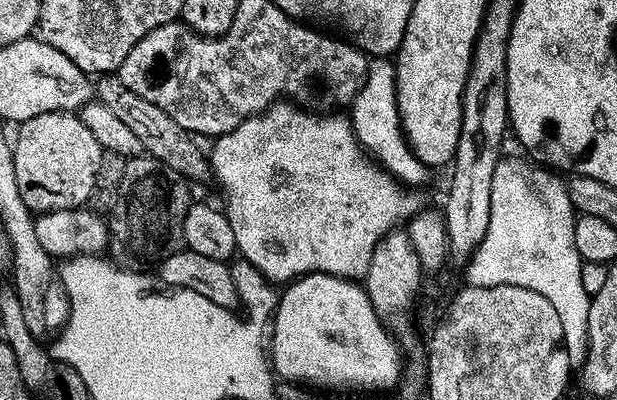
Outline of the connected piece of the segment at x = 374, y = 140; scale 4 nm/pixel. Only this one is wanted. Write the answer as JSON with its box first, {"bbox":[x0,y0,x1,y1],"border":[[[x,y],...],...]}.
{"bbox":[351,56,430,188],"border":[[[377,56],[370,61],[363,88],[359,88],[351,107],[351,121],[355,136],[366,154],[380,163],[398,182],[414,188],[428,180],[430,167],[417,159],[401,128],[401,117],[397,111],[397,67],[388,57]]]}

